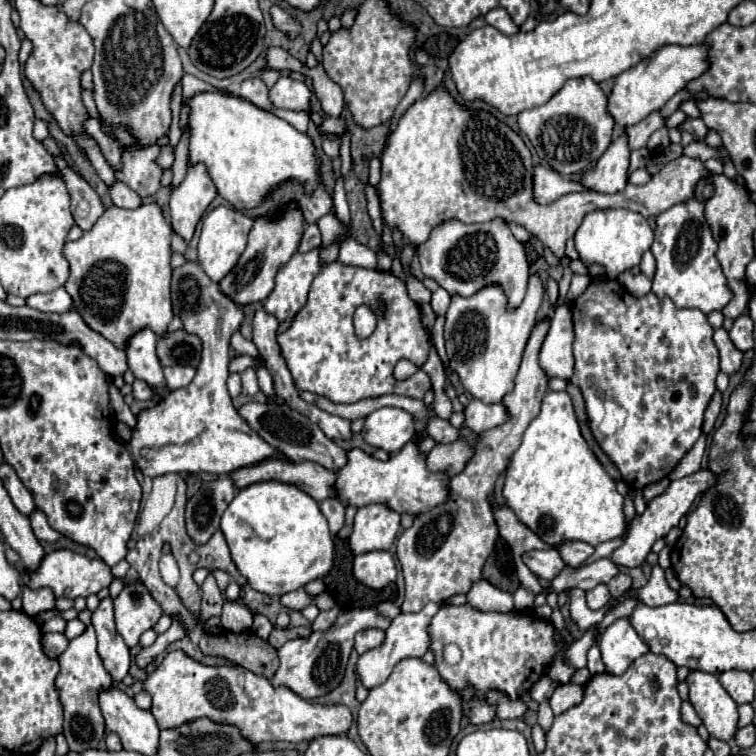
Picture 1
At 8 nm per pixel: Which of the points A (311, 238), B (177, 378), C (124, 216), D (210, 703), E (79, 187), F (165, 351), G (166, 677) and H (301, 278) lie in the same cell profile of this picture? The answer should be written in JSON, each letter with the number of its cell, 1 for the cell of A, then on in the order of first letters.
{"A":1,"B":2,"C":3,"D":4,"E":5,"F":6,"G":4,"H":7}

